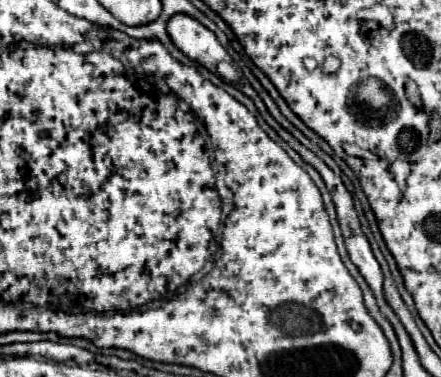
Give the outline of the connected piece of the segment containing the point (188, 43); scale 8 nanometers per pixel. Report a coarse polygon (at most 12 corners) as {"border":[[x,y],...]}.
{"border":[[191,16],[167,26],[173,44],[215,72],[231,62],[215,34]]}

